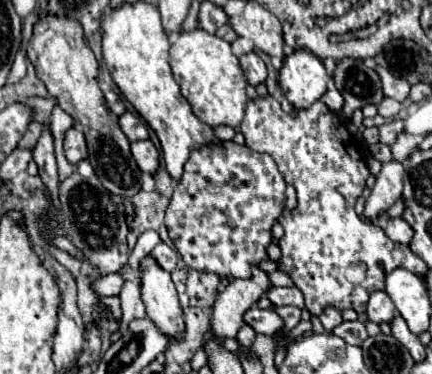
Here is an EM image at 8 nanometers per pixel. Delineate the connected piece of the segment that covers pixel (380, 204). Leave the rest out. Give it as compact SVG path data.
M399 161L383 163L381 173L377 175L377 183L371 191L371 197L365 201L363 215L367 219L379 217L401 197L401 193L403 193L403 183L401 183L403 173L405 173L405 167Z

